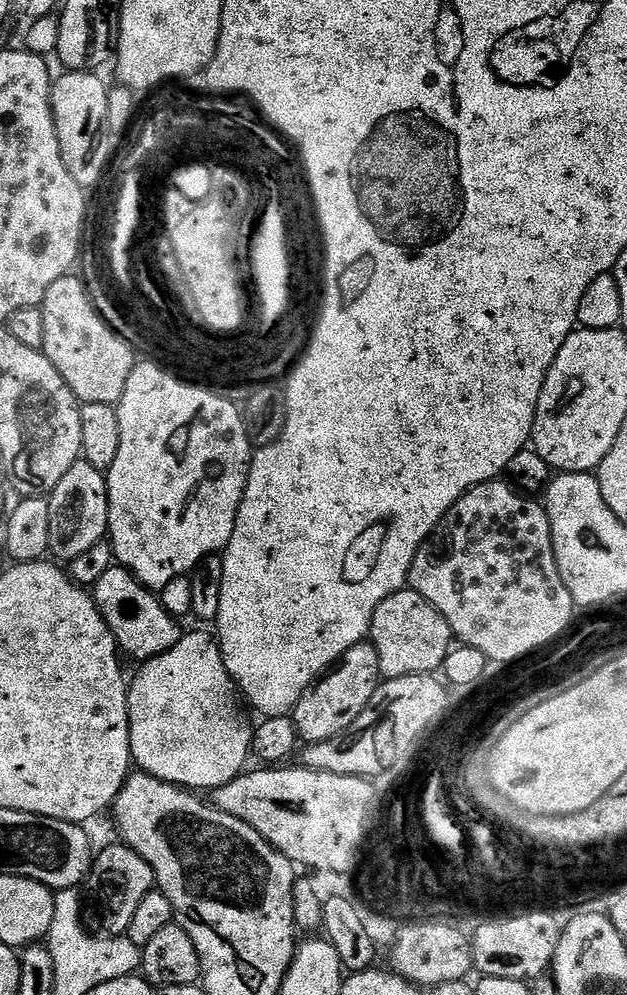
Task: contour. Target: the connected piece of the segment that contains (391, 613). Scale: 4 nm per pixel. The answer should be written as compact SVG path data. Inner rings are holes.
M408 586L387 596L378 610L374 610L370 642L378 650L380 675L384 680L439 673L444 659L454 647L454 637L446 618L442 618L422 594L413 592Z

